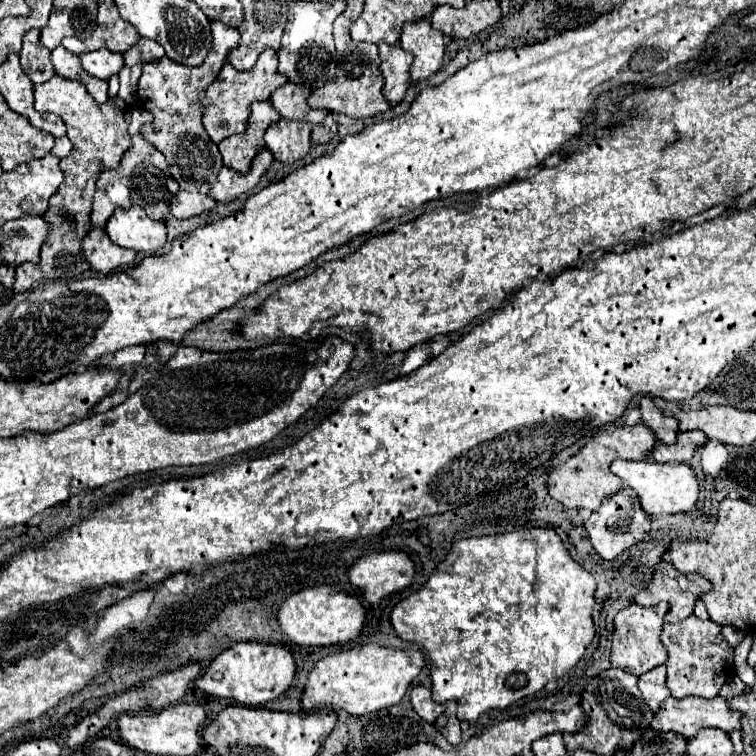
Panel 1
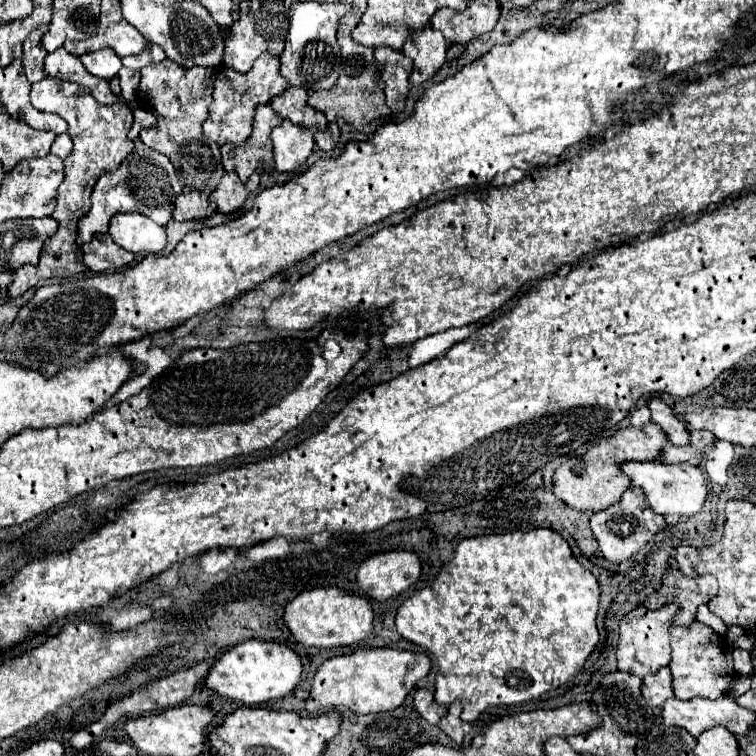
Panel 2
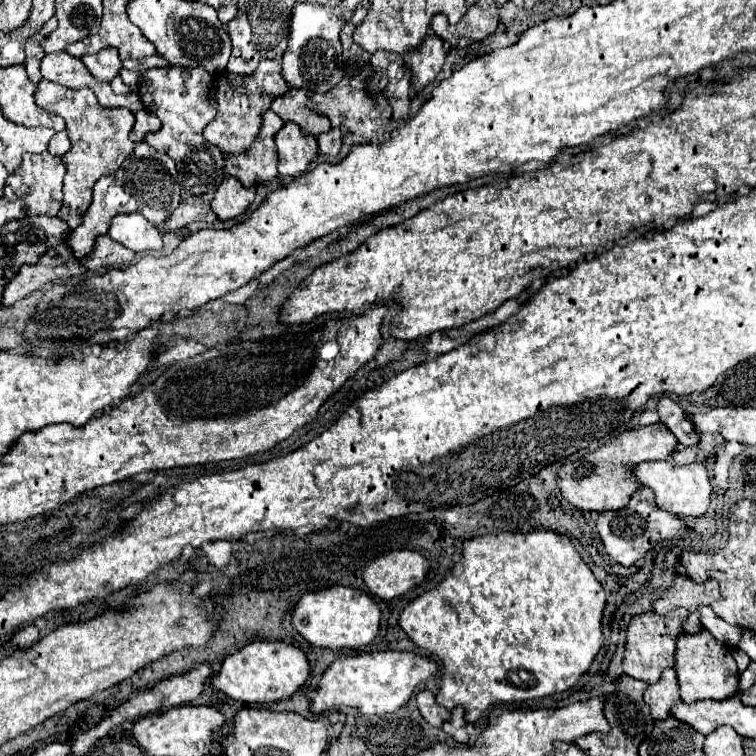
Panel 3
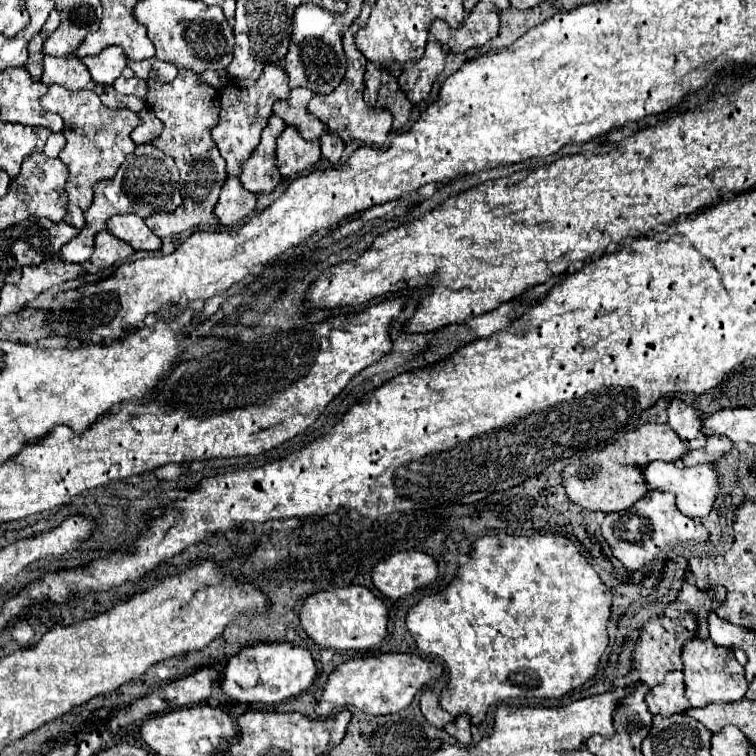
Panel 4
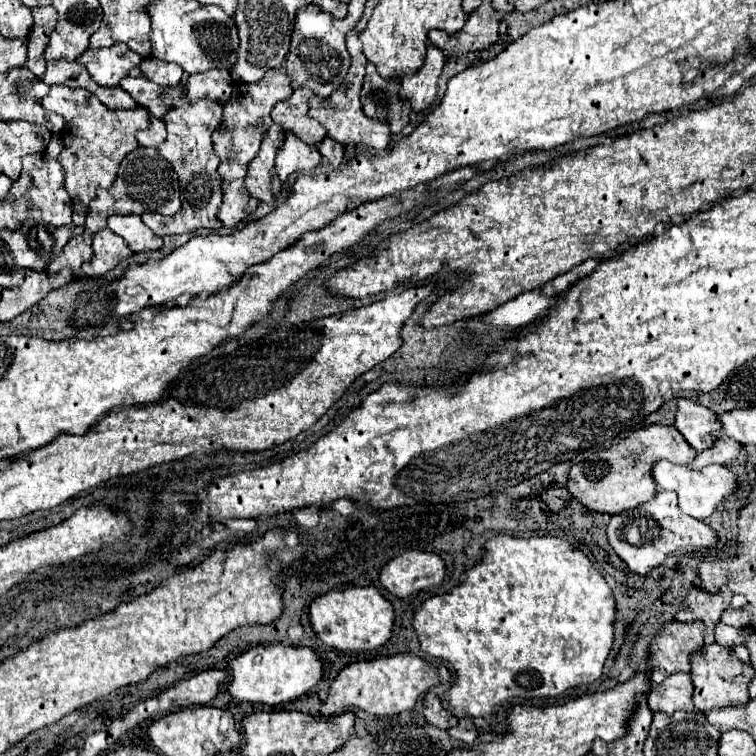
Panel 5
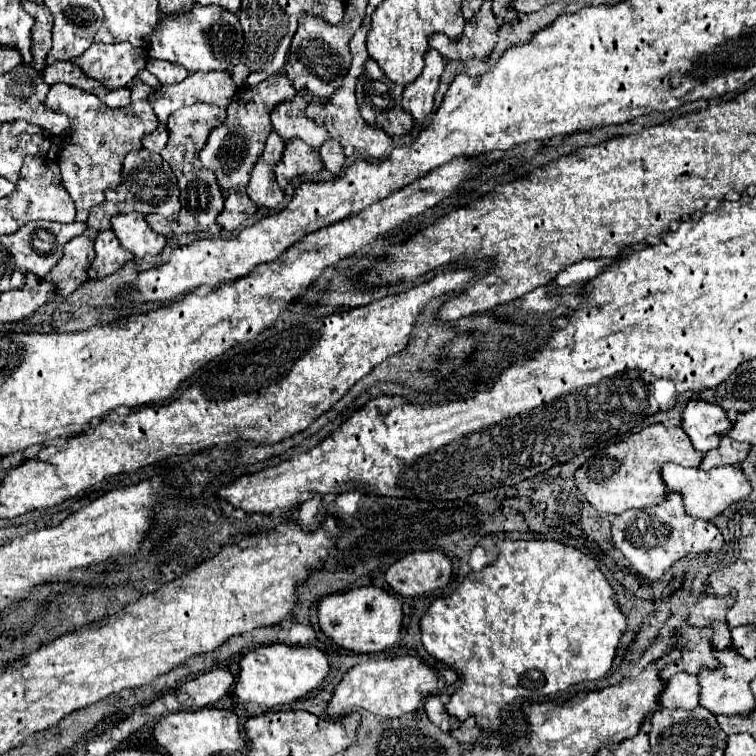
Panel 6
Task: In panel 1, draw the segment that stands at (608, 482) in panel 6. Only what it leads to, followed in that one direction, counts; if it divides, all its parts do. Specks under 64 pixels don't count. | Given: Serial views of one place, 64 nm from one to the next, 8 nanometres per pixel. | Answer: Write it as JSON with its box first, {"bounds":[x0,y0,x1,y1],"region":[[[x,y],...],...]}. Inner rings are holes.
{"bounds":[546,424,656,510],"region":[[[634,424],[634,426],[624,426],[616,428],[614,432],[598,432],[588,440],[584,448],[580,448],[574,456],[570,456],[564,464],[556,466],[550,470],[546,488],[548,494],[564,504],[566,508],[586,508],[586,510],[596,510],[600,508],[604,496],[612,496],[614,492],[620,490],[620,480],[610,472],[610,464],[616,458],[624,460],[644,460],[646,454],[656,446],[656,436],[652,430],[648,430],[644,424]]]}

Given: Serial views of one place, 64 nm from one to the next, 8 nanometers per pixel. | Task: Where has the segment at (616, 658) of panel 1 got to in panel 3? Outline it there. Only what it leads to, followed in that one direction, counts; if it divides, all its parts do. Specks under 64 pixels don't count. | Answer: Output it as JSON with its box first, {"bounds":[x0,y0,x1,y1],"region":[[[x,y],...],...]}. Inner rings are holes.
{"bounds":[624,608,686,684],"region":[[[674,608],[664,616],[656,612],[642,612],[630,618],[626,628],[626,652],[624,652],[624,672],[632,678],[644,680],[646,684],[654,684],[666,668],[674,666],[674,652],[676,652],[676,636],[682,630],[682,620],[686,618],[686,608]]]}

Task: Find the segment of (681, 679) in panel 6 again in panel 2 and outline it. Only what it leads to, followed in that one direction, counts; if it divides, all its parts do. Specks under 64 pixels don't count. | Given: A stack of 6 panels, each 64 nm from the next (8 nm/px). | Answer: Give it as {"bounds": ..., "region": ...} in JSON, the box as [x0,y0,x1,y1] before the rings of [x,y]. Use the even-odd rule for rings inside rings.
{"bounds":[642,666,674,716],"region":[[[668,666],[660,668],[660,672],[656,672],[652,676],[646,676],[642,680],[642,696],[650,704],[650,708],[654,710],[654,714],[660,716],[664,700],[668,700],[670,696],[674,696],[672,676],[670,676],[670,668]]]}

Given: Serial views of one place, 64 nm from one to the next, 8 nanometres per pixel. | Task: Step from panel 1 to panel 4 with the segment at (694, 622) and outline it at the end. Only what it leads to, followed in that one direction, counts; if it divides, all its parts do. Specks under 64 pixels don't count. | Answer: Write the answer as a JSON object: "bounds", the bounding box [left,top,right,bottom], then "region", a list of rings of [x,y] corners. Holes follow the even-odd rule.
{"bounds":[682,638,748,708],"region":[[[692,638],[692,640],[684,642],[682,664],[684,664],[682,674],[684,674],[684,688],[686,688],[684,696],[688,698],[690,706],[702,708],[710,702],[742,700],[748,690],[748,682],[744,678],[744,668],[736,662],[732,650],[724,648],[724,646],[716,646],[710,638],[706,638],[706,640]]]}

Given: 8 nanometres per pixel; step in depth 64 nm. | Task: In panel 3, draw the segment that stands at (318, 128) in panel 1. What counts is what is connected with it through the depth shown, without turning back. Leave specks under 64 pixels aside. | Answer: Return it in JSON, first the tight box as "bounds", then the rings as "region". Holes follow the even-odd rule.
{"bounds":[318,128,342,158],"region":[[[332,128],[330,132],[326,134],[318,134],[318,148],[324,156],[328,158],[336,158],[338,152],[340,152],[340,146],[342,146],[342,132],[340,128]]]}

